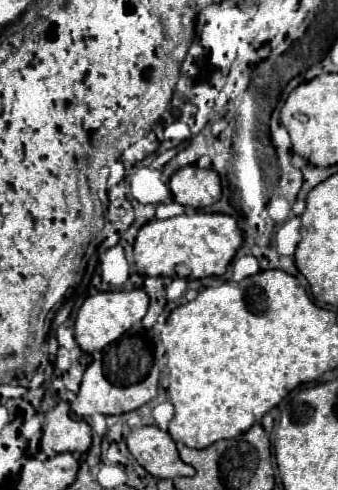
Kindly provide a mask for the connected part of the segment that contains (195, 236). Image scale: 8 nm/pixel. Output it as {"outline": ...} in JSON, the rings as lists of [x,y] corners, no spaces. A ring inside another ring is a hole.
{"outline":[[[193,213],[177,215],[171,219],[151,219],[137,233],[137,243],[133,243],[135,271],[139,275],[163,275],[175,277],[175,267],[187,263],[191,267],[191,277],[221,277],[233,259],[233,253],[241,245],[243,237],[237,221],[223,213]]]}

